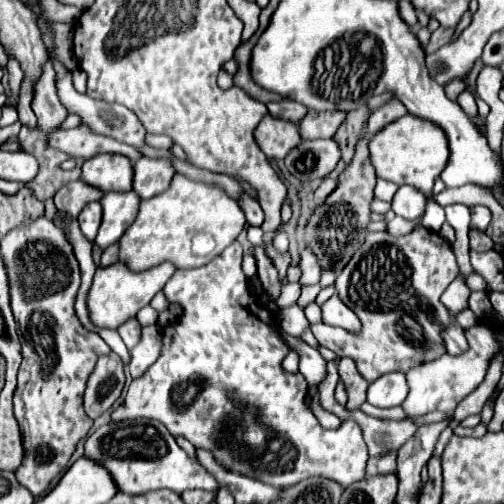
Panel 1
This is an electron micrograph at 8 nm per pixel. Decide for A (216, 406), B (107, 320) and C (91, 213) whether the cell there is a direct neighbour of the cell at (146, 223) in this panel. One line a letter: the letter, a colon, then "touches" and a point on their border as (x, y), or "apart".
A: touches (208, 261)
B: touches (149, 268)
C: apart

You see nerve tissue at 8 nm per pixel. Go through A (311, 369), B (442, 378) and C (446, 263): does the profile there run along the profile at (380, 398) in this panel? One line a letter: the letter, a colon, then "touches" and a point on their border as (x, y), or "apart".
A: apart
B: touches (407, 389)
C: touches (386, 373)

